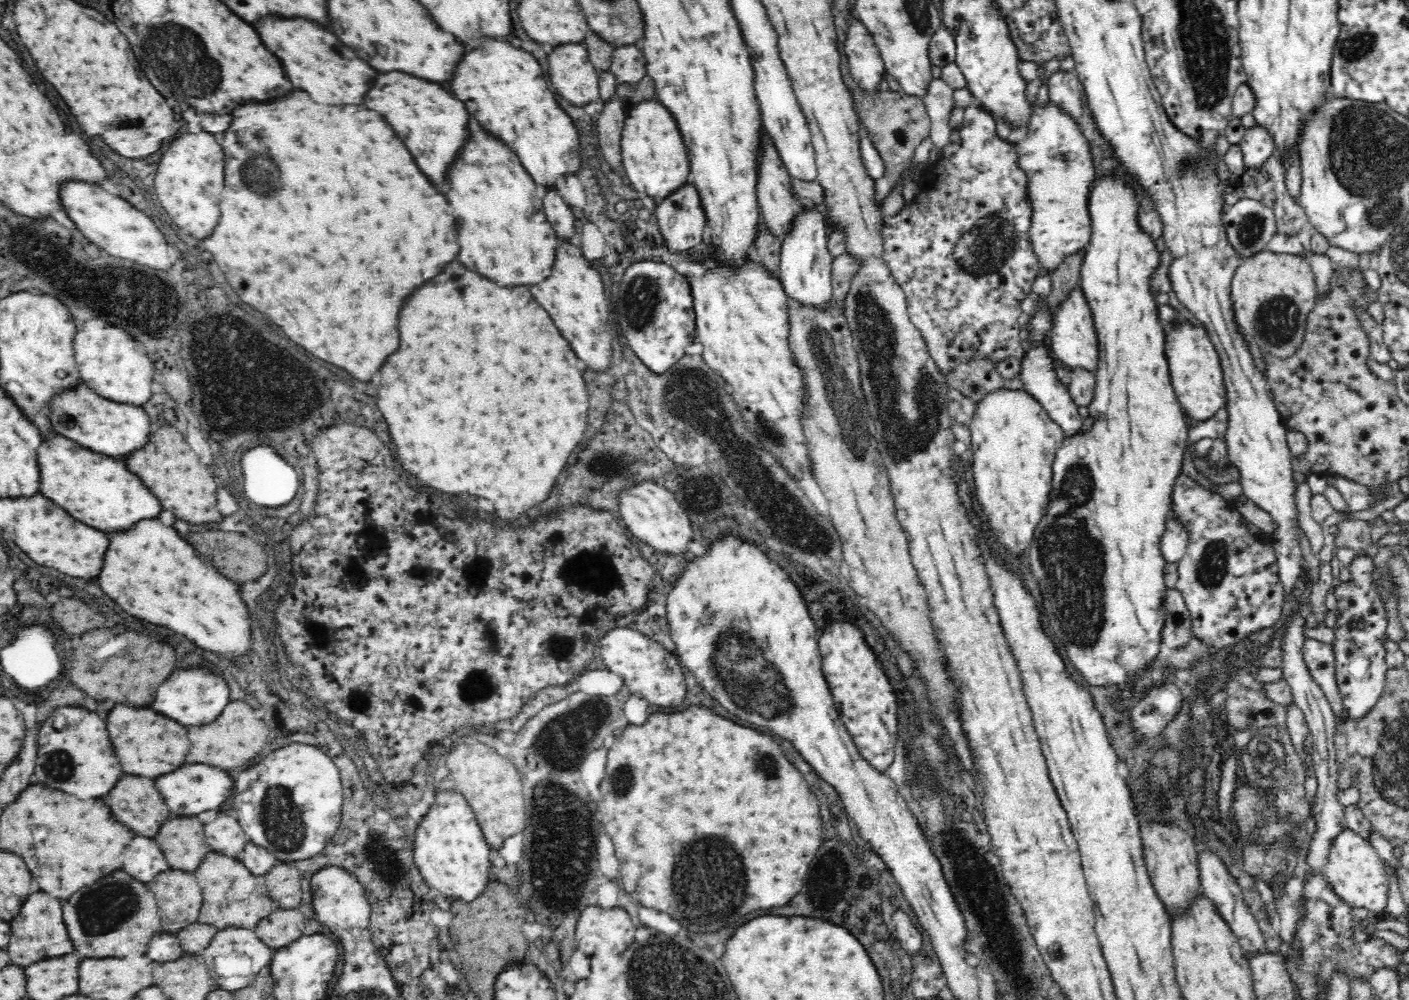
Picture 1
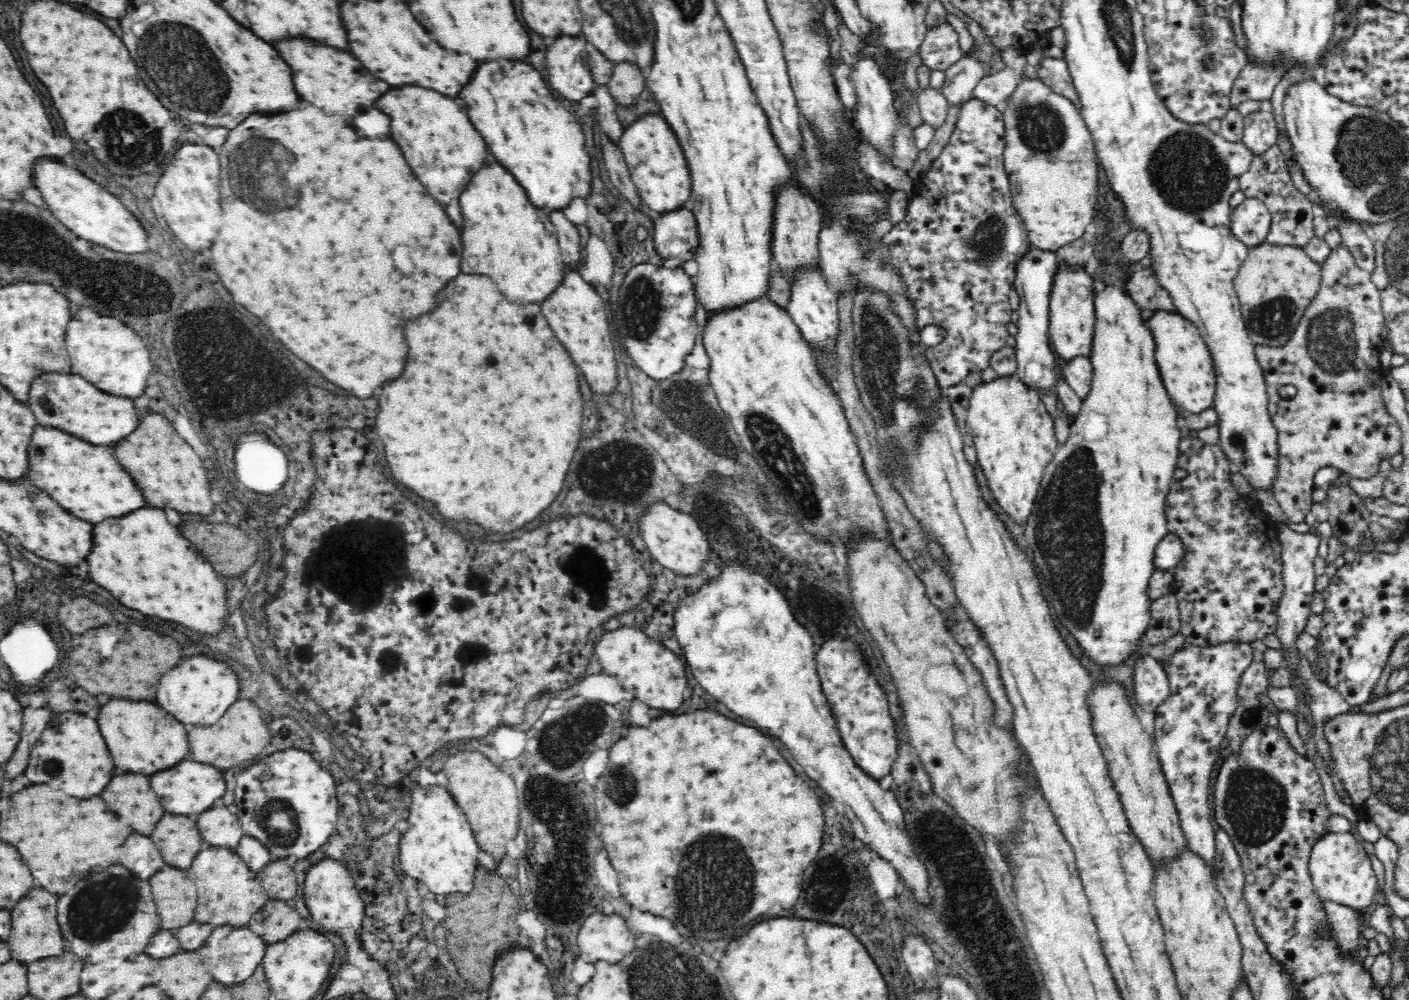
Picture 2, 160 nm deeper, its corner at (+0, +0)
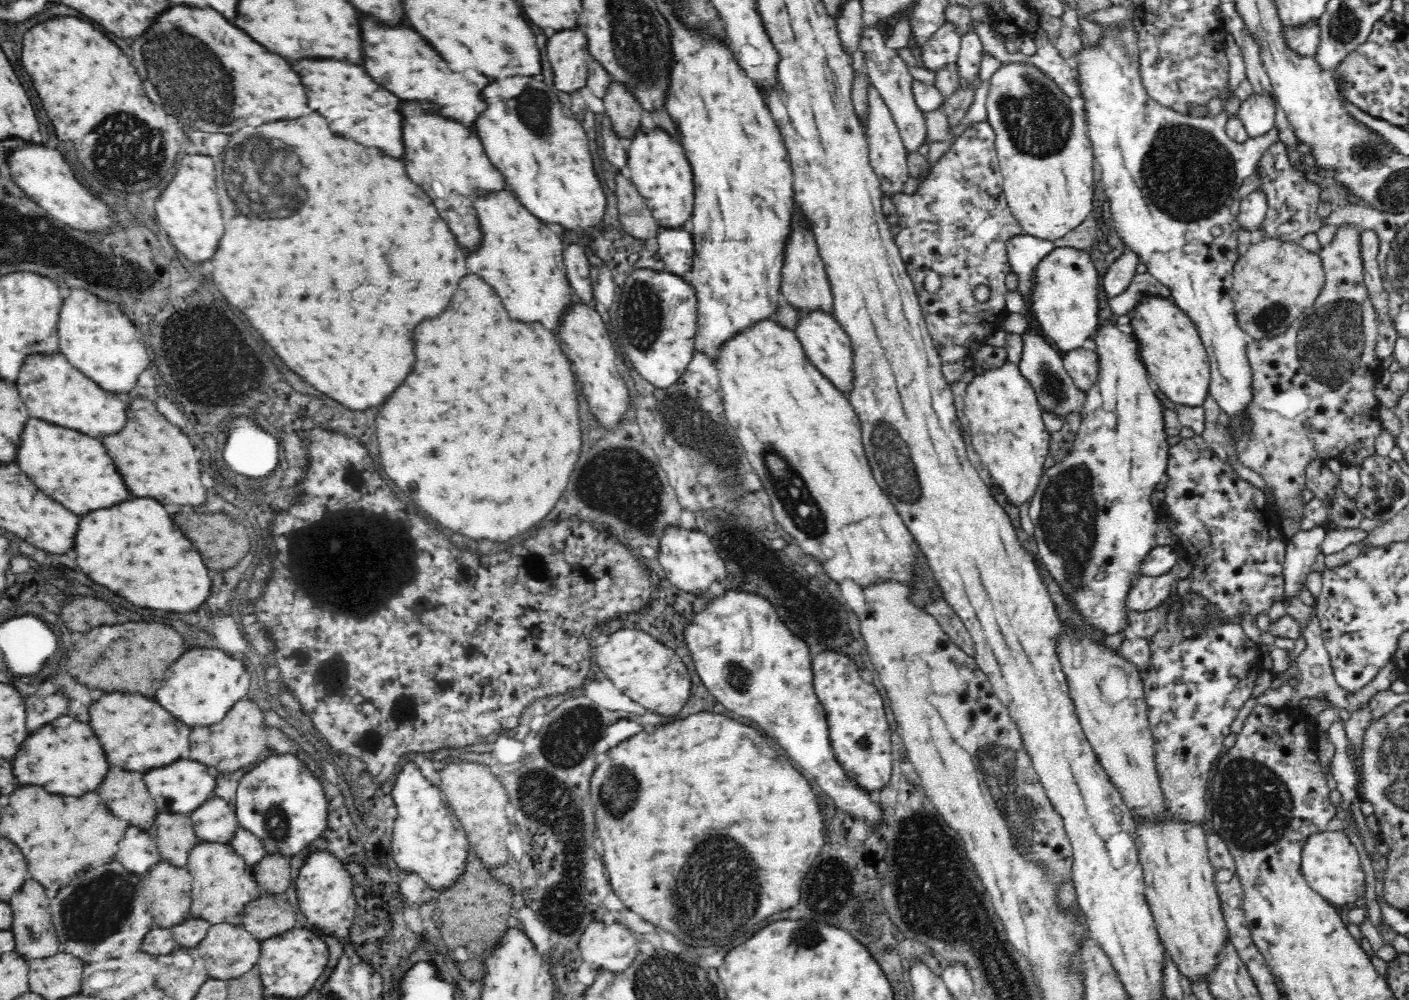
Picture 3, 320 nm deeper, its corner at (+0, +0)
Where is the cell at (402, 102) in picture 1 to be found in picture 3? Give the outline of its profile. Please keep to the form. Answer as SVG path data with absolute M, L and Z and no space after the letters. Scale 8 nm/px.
M400 100L398 106L402 112L402 158L408 176L430 194L440 216L450 224L460 244L474 244L474 240L478 240L478 220L470 208L470 200L474 200L474 192L482 192L482 188L506 188L502 173L490 161L474 129L440 114L440 104Z

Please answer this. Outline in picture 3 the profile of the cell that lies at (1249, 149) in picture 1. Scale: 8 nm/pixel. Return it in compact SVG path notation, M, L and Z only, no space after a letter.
M1255 92L1253 93L1250 98L1240 104L1238 115L1248 136L1259 138L1275 128L1275 108L1274 101L1270 101L1268 97L1256 95Z

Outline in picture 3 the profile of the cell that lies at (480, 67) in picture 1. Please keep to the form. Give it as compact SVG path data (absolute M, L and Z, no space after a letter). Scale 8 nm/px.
M516 74L488 82L480 94L488 108L478 114L473 126L476 130L474 133L482 141L490 161L502 173L506 186L540 220L560 224L564 230L576 232L580 236L595 233L595 224L603 215L606 197L601 182L593 172L589 138L580 123L566 116L552 88L542 80Z

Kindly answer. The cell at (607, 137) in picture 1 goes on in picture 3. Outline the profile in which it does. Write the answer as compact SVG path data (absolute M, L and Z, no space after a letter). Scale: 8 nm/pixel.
M616 168L614 180L619 219L624 223L624 229L636 238L653 242L657 236L658 225L650 209L645 205L644 198L631 179Z

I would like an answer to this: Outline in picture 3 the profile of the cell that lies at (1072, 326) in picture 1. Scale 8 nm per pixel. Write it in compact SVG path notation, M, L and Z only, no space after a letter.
M1056 248L1042 263L1038 264L1036 270L1036 286L1032 290L1037 322L1040 326L1040 334L1050 338L1054 342L1054 348L1062 352L1070 352L1085 347L1091 343L1092 337L1100 326L1098 312L1100 312L1100 273L1096 270L1094 263L1090 260L1089 254L1084 250L1075 248Z

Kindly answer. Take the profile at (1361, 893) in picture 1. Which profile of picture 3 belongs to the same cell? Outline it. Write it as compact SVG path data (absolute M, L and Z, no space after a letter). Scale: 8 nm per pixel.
M1326 831L1312 834L1304 846L1302 872L1320 896L1339 909L1356 905L1366 890L1366 874L1360 866L1358 850L1342 831Z

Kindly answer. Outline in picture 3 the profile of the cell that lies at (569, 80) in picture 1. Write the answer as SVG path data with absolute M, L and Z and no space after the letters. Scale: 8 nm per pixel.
M556 32L546 44L546 54L554 70L556 90L572 93L586 86L592 56L586 50L586 38L580 32Z

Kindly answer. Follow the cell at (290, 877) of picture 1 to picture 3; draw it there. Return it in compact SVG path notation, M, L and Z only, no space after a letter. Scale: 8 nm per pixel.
M272 854L260 860L262 864L256 863L256 882L262 886L262 890L266 890L270 894L285 894L286 890L292 884L292 872L290 872L290 864L286 860L286 856L282 854Z

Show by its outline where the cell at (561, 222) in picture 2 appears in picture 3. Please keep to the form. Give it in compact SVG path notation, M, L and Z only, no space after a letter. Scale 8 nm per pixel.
M570 238L568 246L563 248L563 258L574 298L576 301L584 301L585 304L592 304L594 295L592 295L589 263L585 249L577 242L571 242Z

